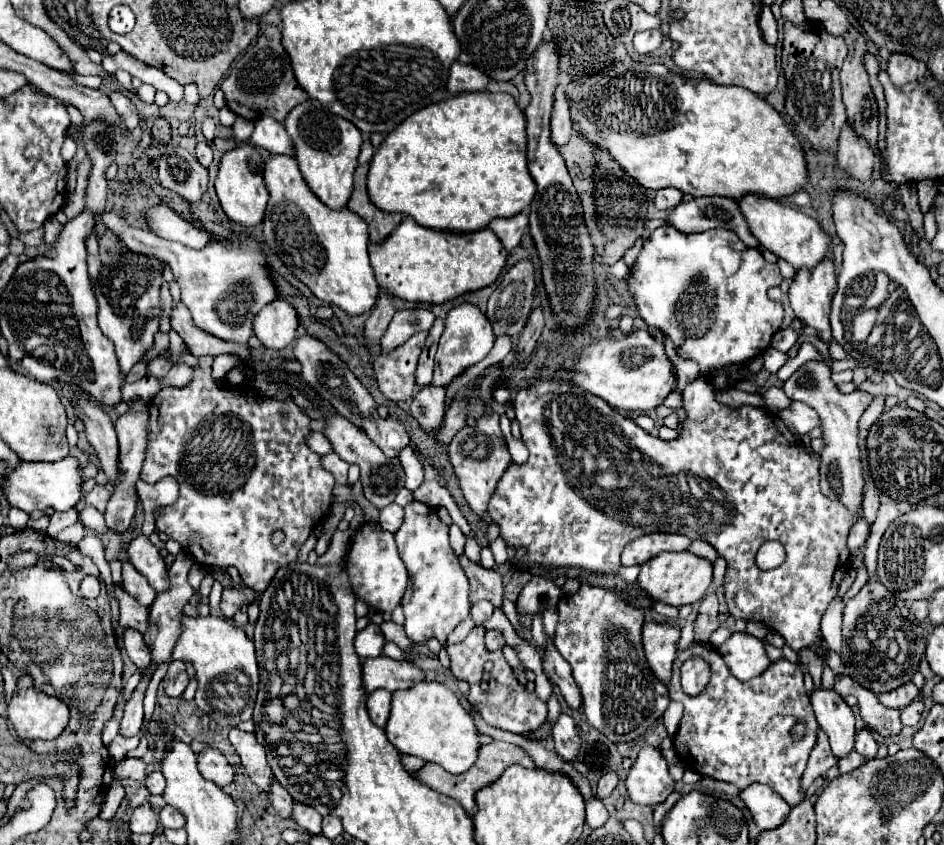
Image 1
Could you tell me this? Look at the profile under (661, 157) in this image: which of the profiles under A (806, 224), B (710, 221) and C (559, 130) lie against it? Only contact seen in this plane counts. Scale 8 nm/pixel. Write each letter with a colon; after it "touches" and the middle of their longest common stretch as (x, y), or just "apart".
A: touches (761, 194)
B: touches (717, 195)
C: touches (569, 107)

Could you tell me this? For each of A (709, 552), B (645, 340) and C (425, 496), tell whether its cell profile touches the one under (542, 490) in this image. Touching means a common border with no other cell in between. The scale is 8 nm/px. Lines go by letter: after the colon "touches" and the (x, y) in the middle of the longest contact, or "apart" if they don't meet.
A: touches (708, 543)
B: touches (593, 394)
C: apart

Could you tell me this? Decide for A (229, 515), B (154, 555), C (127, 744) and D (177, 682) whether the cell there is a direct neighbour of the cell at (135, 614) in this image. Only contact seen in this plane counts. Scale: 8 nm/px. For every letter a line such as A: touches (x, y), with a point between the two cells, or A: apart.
A: apart
B: apart
C: apart
D: apart

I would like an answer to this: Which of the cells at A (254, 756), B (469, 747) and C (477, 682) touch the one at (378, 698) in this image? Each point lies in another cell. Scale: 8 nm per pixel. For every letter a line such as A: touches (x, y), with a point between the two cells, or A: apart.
A: apart
B: touches (389, 711)
C: apart

